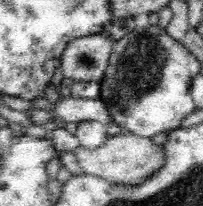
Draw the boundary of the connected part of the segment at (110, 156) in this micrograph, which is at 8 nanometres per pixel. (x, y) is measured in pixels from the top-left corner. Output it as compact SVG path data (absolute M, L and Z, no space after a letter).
M132 132L110 136L100 147L88 149L77 146L72 151L78 160L82 173L104 178L116 185L138 185L147 180L152 173L164 167L167 160L167 150L156 145L151 137L142 137Z

